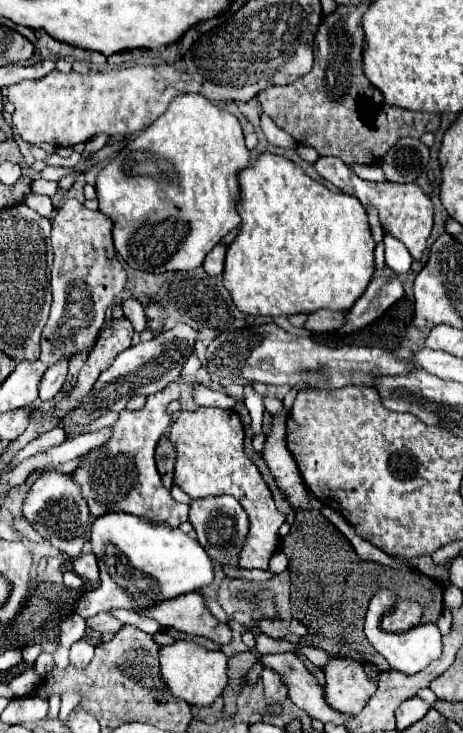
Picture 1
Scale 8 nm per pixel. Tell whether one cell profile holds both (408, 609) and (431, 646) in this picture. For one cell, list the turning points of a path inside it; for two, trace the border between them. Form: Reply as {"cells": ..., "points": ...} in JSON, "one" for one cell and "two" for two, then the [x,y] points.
{"cells":"two","points":[[396,600],[392,612],[386,612],[382,616],[380,627],[383,631],[389,633],[407,632],[419,626],[423,621]]}

